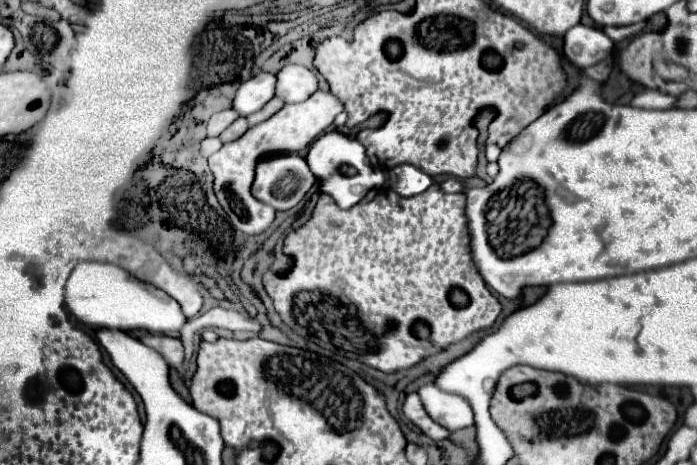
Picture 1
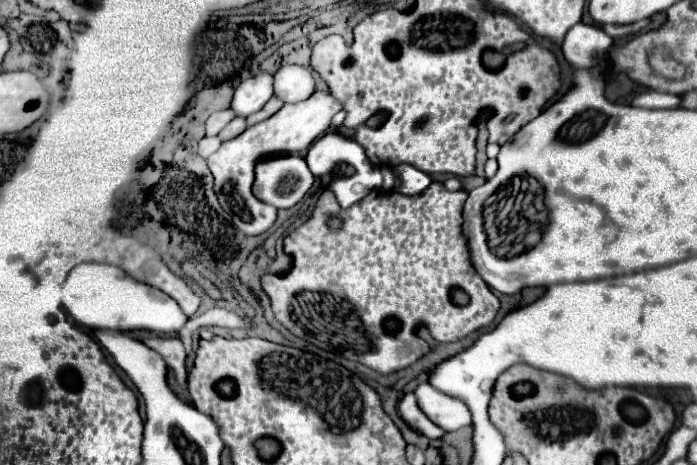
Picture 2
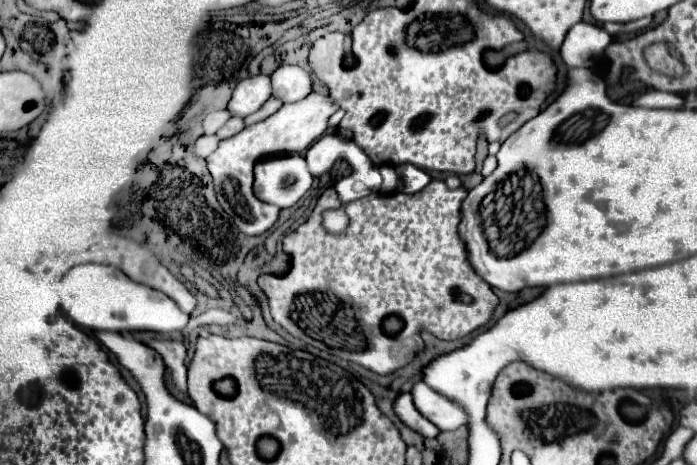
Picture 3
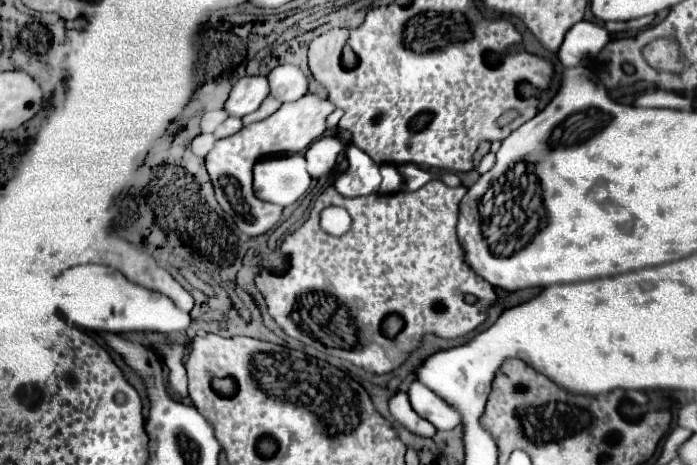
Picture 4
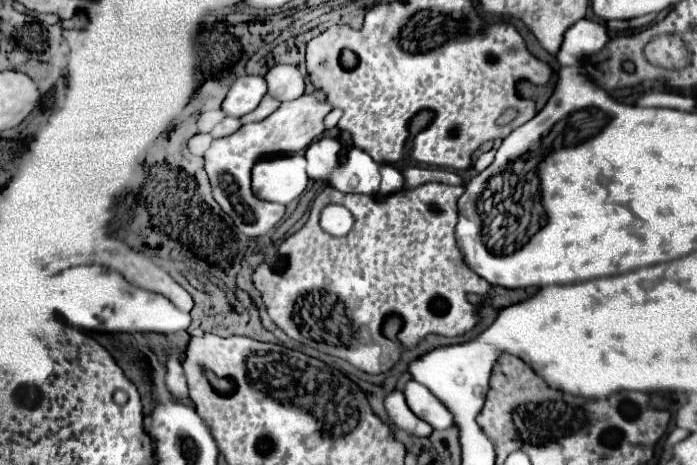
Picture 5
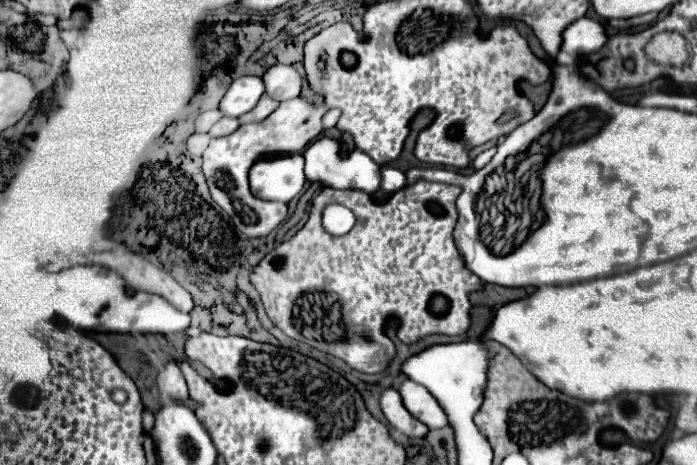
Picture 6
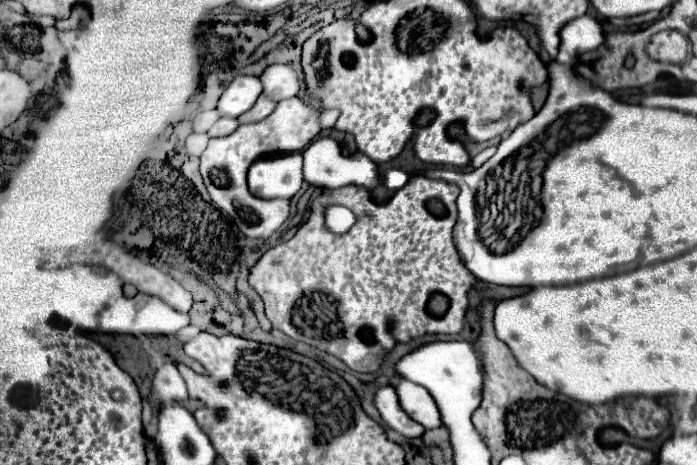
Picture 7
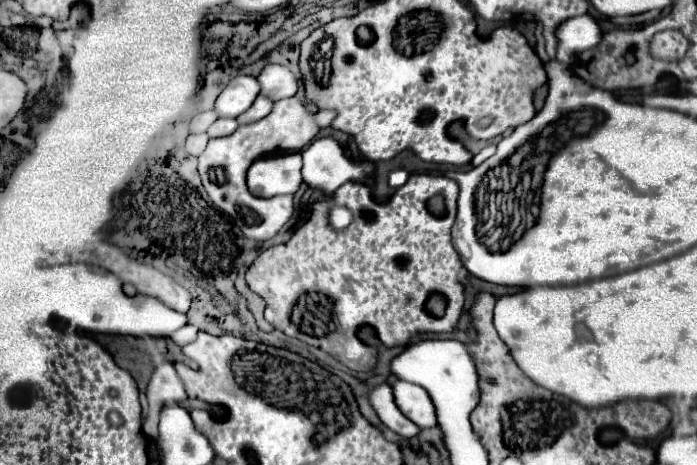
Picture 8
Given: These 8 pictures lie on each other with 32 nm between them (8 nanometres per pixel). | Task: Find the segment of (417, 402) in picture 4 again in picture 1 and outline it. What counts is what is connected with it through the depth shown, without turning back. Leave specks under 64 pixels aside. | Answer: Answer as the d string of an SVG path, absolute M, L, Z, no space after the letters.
M434 384L420 386L418 388L418 396L420 396L428 416L432 416L432 420L442 424L444 428L460 430L460 428L466 428L466 426L474 424L472 408L460 396L442 392Z

